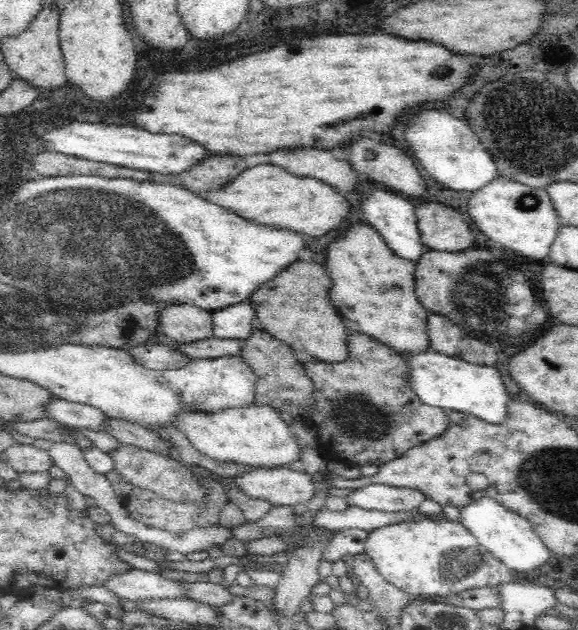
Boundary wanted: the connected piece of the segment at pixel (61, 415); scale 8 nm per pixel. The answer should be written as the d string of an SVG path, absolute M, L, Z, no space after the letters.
M52 398L44 406L44 417L70 429L100 432L102 431L102 418L106 416L100 409L92 405Z

